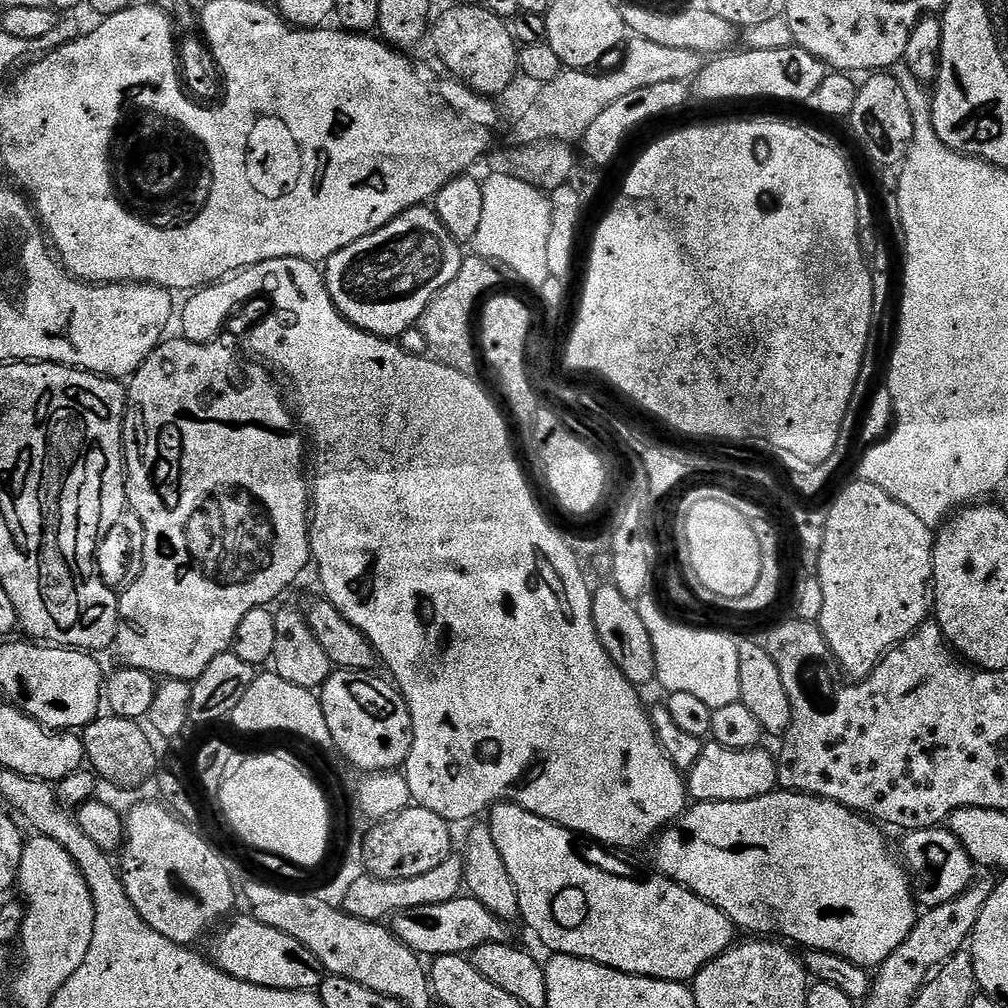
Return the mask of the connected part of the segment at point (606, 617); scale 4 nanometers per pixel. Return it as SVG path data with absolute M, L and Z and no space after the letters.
M604 582L592 594L592 617L598 638L610 654L614 666L622 670L622 674L631 684L643 686L656 680L656 659L654 646L650 642L650 634L646 630L646 622L642 622L639 607L616 589L615 583Z

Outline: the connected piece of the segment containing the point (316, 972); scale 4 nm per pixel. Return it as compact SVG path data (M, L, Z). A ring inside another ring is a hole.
M248 914L231 920L229 919L227 921L229 924L225 923L215 933L217 936L212 940L210 960L217 968L254 986L291 992L311 992L319 989L326 975L325 968L320 964L319 958L315 957L302 942L296 941L282 930L257 924Z

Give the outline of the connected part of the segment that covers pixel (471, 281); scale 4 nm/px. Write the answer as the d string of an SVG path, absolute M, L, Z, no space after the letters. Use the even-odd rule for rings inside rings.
M475 254L465 255L458 274L454 274L454 278L450 278L450 282L446 282L446 286L442 286L442 290L438 290L434 298L430 298L418 325L420 333L428 343L428 352L441 364L470 377L477 375L478 344L474 339L474 317L481 301L496 290L491 288L499 286L499 271L501 272L501 269L491 260Z

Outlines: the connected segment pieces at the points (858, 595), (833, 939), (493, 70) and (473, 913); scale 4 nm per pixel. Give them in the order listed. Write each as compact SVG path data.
M857 479L855 483L846 485L840 497L833 502L832 509L826 512L824 541L814 576L820 580L823 593L823 607L818 621L820 632L826 638L839 671L849 681L859 682L875 670L888 651L914 634L933 611L934 532L926 526L926 522L922 522L922 518L918 518L918 514L906 510L902 502L890 498L890 494L878 486L862 479Z
M777 790L762 798L754 798L746 802L718 802L717 800L696 802L679 820L669 824L663 832L659 833L655 841L656 864L660 867L657 868L659 875L677 880L686 890L698 894L698 898L718 906L722 914L726 914L736 923L737 929L744 931L745 928L748 934L775 934L793 945L801 944L801 949L838 954L850 962L872 970L883 960L890 958L890 954L894 954L894 950L898 950L902 942L906 942L910 930L918 919L918 905L912 895L912 881L894 852L892 857L892 852L879 830L881 831L871 819L865 818L861 813L853 812L845 804L839 804L836 800L825 800L822 796L809 796L791 790Z
M460 4L457 8L446 9L438 16L430 28L430 40L432 36L432 44L441 62L452 71L449 73L482 96L496 98L499 92L506 91L512 79L518 76L518 45L512 36L511 27L488 7L480 4Z
M461 894L445 904L418 906L414 910L393 912L390 917L390 929L412 952L421 957L464 956L478 946L487 944L507 944L509 925L496 917L482 902L473 896Z

